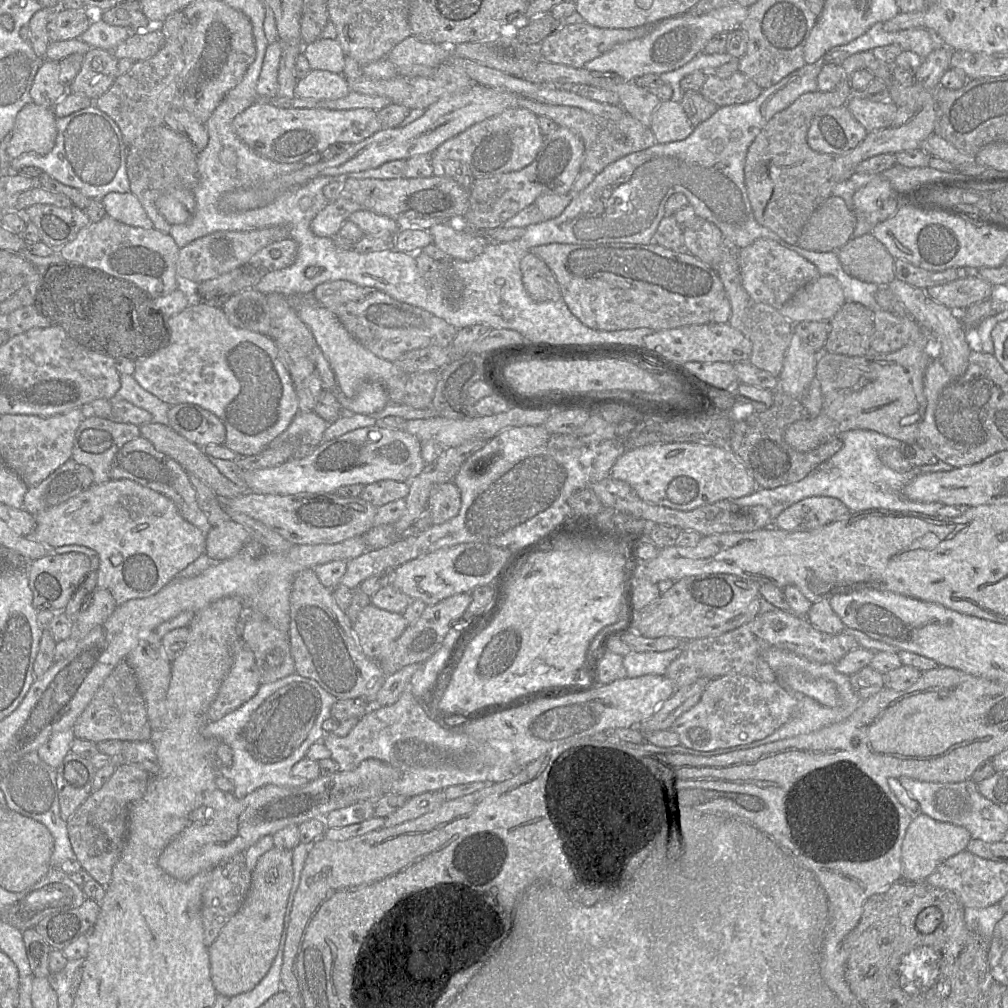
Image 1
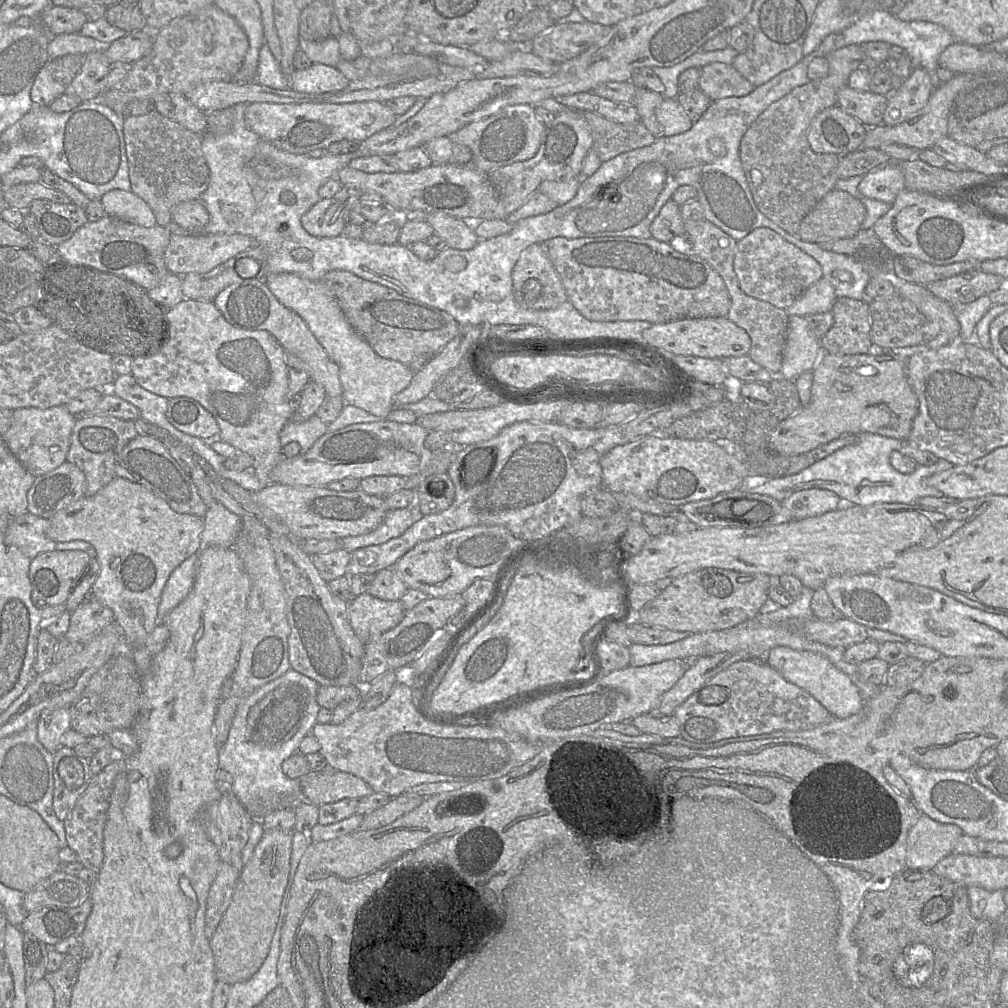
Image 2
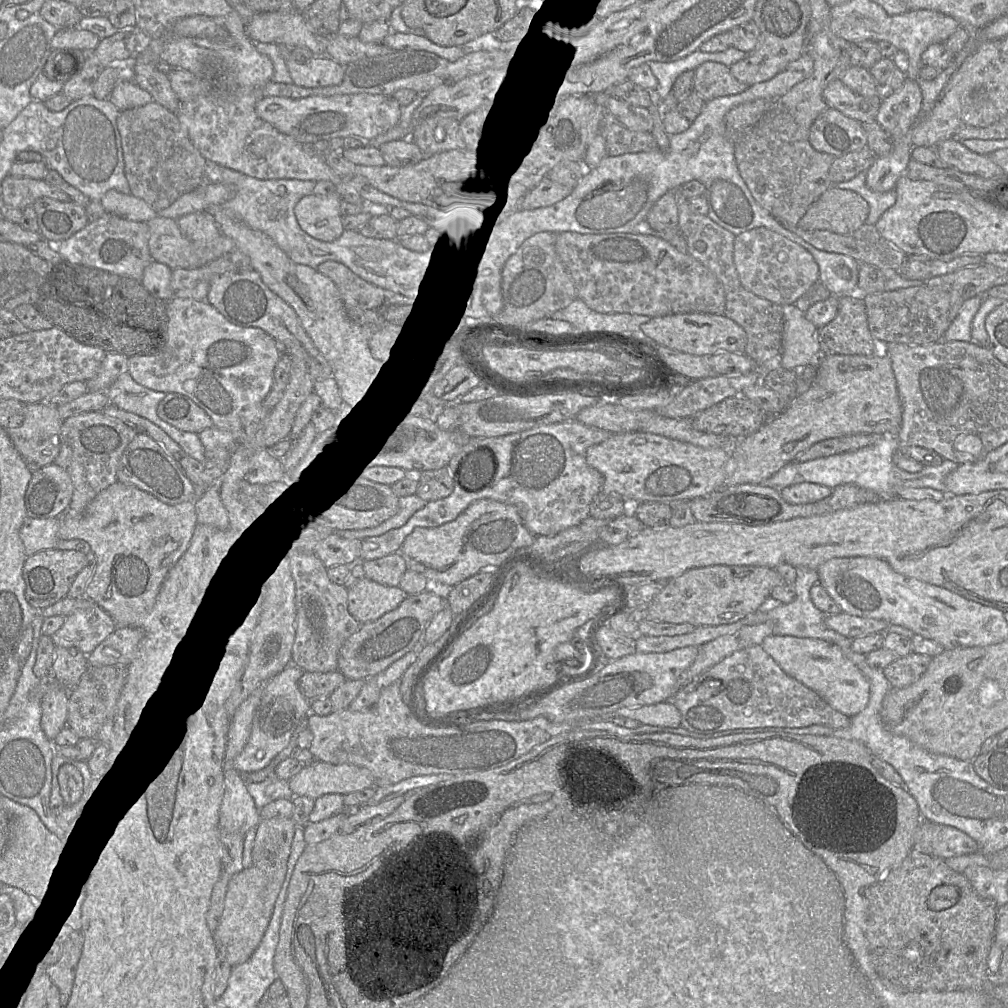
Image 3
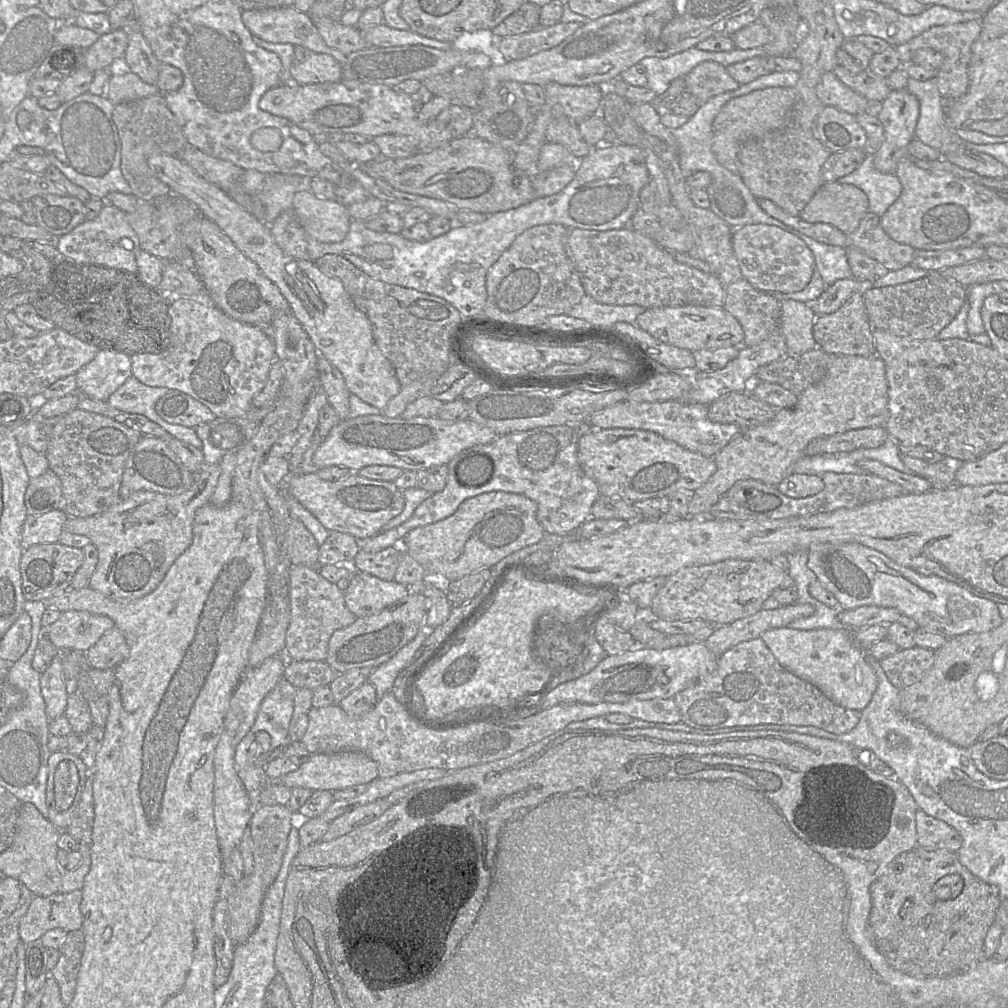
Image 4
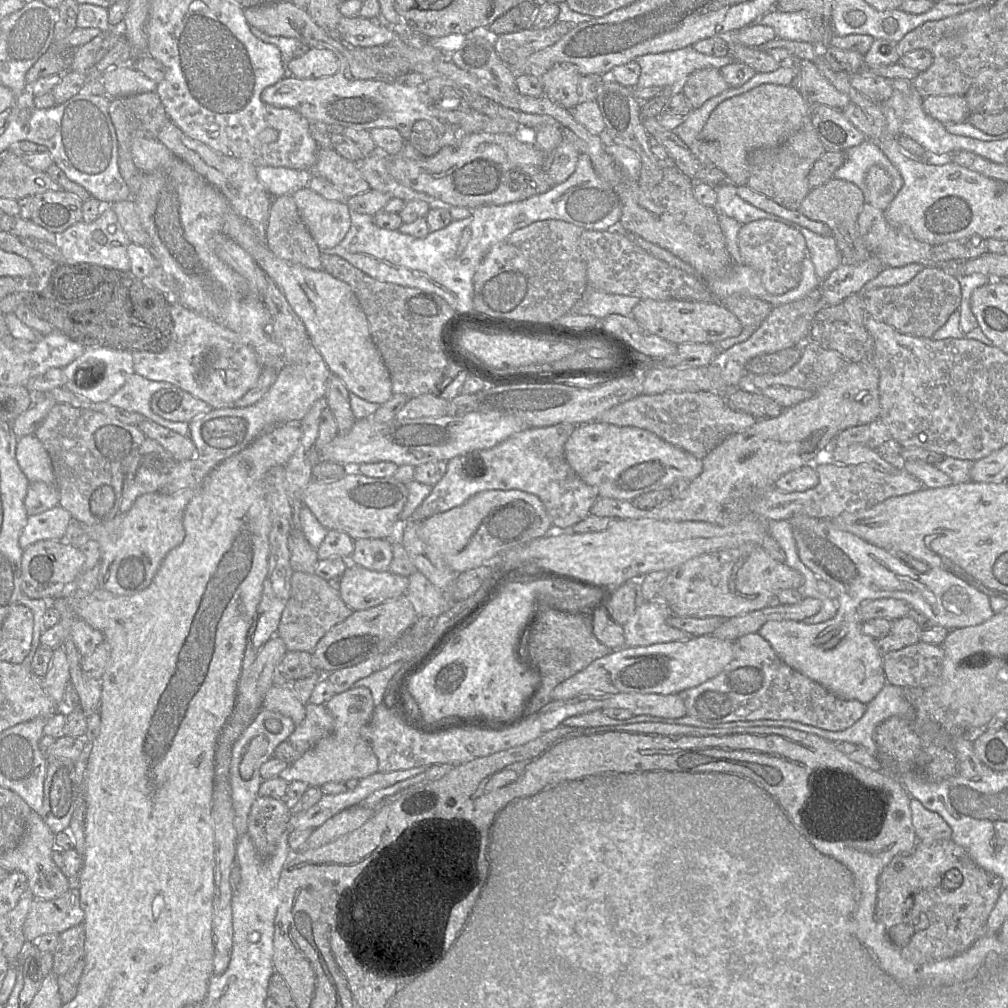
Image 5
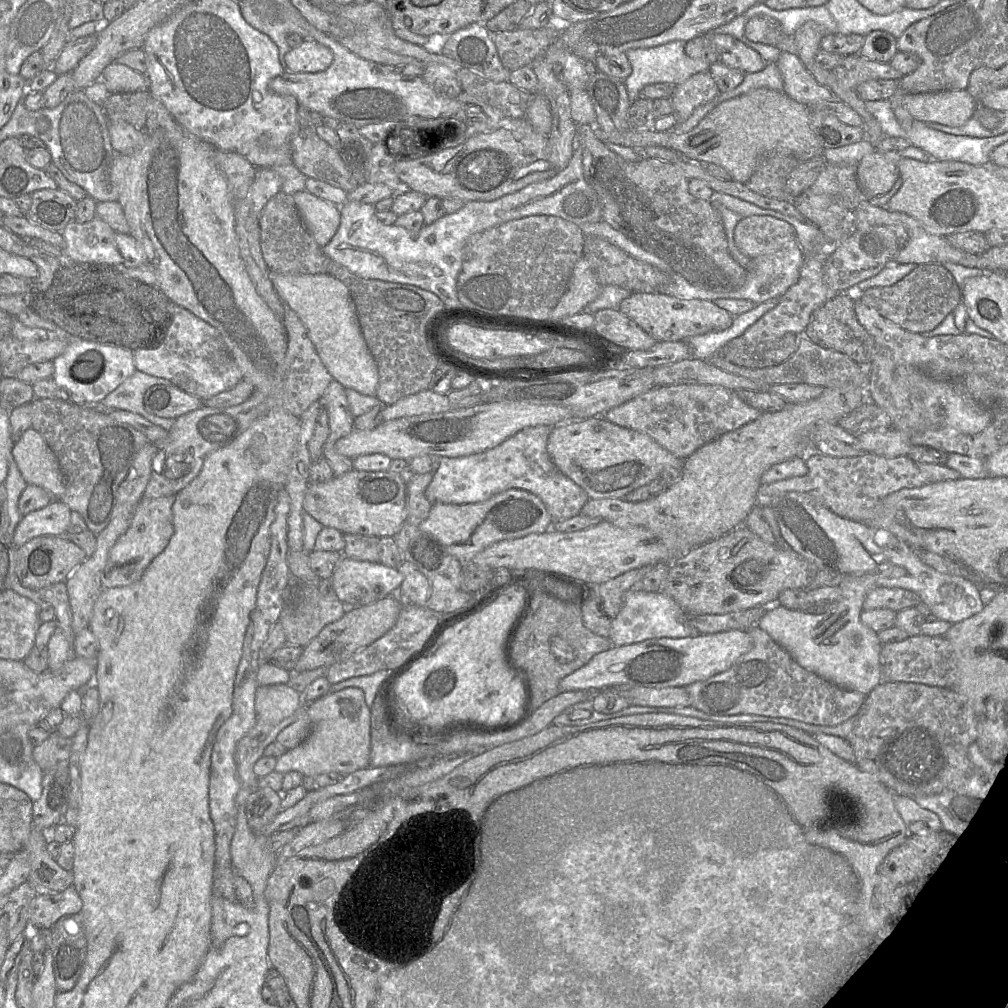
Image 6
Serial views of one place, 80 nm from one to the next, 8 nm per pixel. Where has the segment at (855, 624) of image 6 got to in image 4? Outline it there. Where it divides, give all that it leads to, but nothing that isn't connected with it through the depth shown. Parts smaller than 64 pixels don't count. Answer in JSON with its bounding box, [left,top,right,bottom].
[760,543,1003,711]

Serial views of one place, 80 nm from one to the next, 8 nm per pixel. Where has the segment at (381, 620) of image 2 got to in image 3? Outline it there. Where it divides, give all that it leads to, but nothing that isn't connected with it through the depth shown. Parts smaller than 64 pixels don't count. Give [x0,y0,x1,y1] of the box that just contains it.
[347,577,407,625]

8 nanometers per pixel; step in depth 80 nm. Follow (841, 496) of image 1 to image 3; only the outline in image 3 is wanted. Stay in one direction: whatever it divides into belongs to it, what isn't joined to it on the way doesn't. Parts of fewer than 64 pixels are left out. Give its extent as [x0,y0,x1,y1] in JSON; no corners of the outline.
[760,436,959,499]

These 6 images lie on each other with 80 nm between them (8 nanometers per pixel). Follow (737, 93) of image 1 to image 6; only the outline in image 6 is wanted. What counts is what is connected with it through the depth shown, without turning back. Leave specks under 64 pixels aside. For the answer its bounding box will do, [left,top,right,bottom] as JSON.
[670,71,720,123]

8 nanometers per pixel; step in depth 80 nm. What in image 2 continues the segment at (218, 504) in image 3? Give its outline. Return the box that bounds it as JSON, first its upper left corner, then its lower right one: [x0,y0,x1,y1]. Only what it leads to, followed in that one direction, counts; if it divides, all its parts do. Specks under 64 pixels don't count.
[201,501,242,547]

